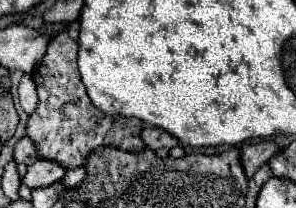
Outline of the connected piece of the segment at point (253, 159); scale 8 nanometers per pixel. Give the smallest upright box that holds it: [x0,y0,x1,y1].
[241,140,279,178]

